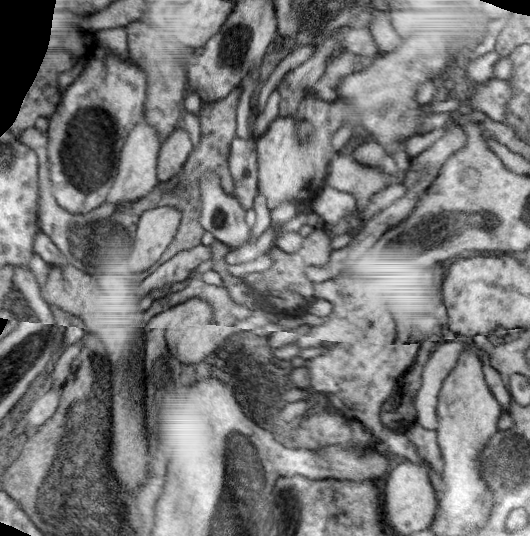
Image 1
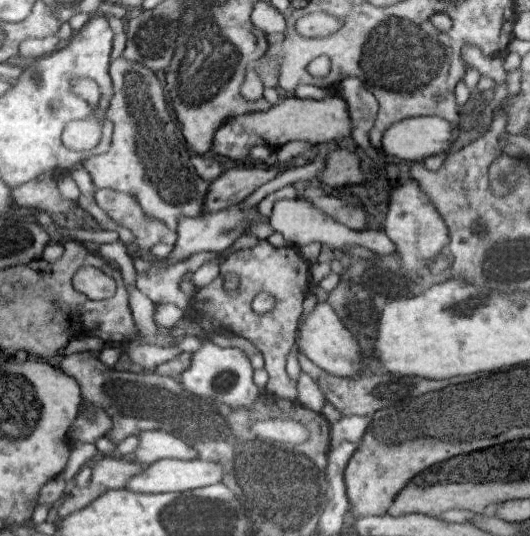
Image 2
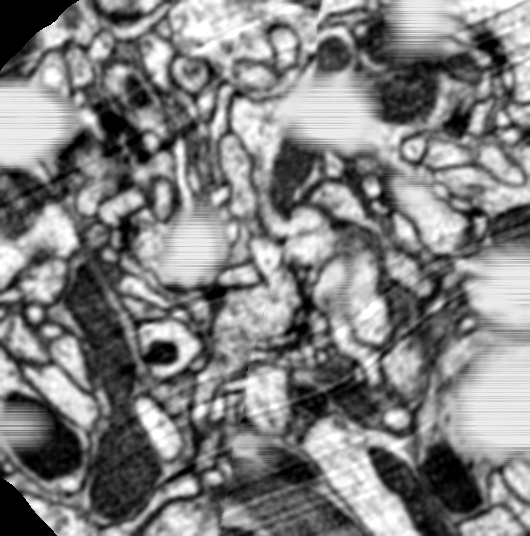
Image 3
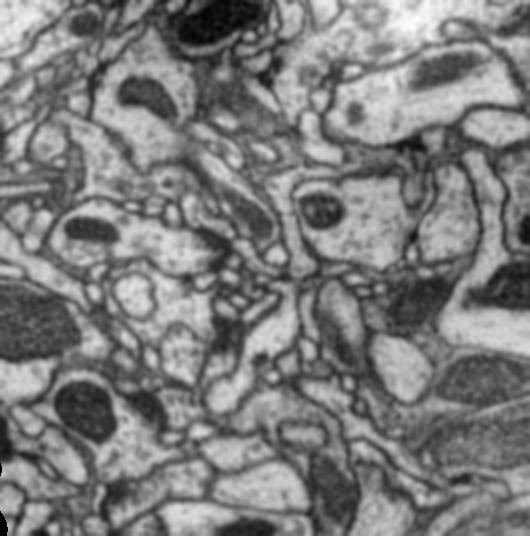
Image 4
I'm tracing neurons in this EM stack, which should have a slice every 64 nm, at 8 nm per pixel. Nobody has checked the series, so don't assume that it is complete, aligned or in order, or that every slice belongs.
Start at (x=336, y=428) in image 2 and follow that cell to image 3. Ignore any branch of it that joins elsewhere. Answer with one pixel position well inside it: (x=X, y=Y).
(x=213, y=478)

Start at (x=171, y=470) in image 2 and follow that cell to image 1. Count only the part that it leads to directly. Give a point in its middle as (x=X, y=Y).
(x=134, y=179)

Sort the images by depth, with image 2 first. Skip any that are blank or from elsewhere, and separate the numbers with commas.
2, 3, 1, 4

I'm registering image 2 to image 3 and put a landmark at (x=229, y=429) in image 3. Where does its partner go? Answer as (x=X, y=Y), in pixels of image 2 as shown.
(x=326, y=380)

